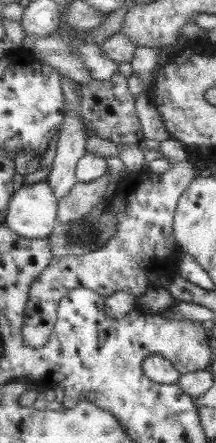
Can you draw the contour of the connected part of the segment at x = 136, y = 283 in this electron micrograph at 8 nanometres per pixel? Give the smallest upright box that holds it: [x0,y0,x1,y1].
[24,160,198,348]

